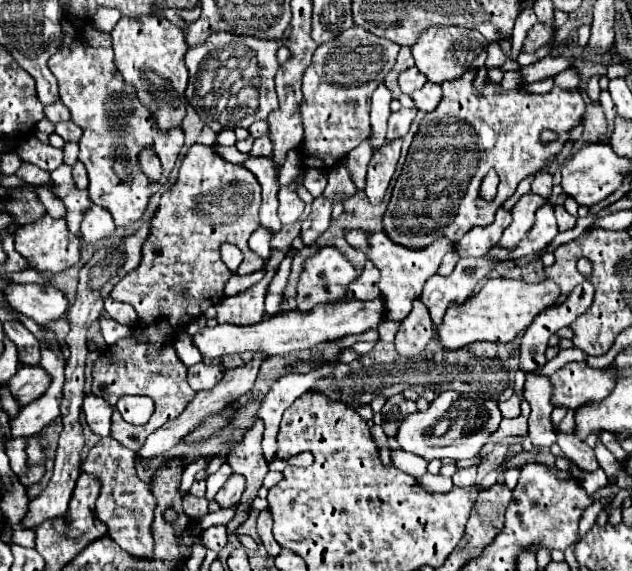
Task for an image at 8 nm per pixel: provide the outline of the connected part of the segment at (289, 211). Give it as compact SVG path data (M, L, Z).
M352 26L340 38L334 38L326 44L320 44L312 56L312 64L304 70L302 76L302 92L304 100L300 104L300 118L304 126L304 140L297 151L302 160L302 170L290 186L282 186L278 190L278 218L282 224L292 224L304 212L304 202L298 198L296 188L302 184L304 174L312 168L332 170L340 164L342 158L348 156L360 142L364 142L370 134L368 112L370 112L370 96L384 80L384 76L392 70L398 46L388 42L386 38L378 38Z

